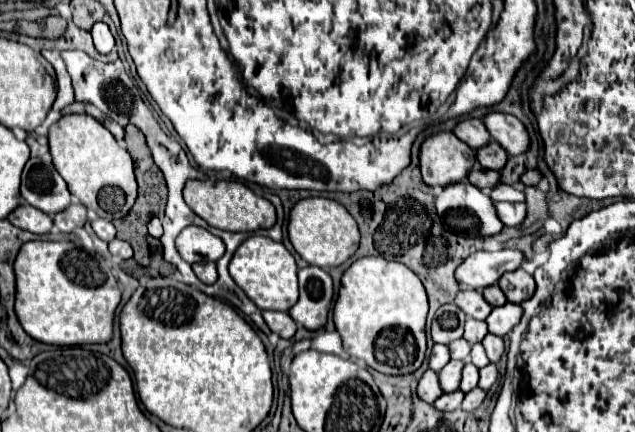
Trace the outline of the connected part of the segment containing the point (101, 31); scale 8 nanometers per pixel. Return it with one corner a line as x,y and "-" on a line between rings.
96,23
96,25
92,27
92,37
94,37
96,49
98,49
100,53
104,53
104,55
108,55
108,53
114,49
114,45
116,45
114,35
110,33
110,29
108,29
106,23

